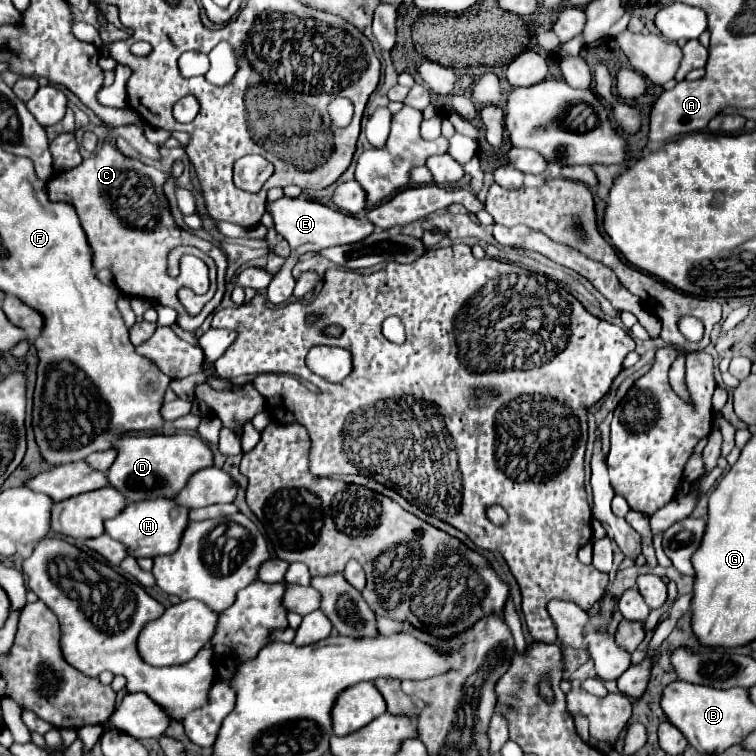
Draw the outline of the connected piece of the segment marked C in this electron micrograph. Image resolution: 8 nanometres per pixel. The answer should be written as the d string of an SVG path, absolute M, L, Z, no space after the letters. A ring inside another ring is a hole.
M102 142L102 148L80 166L60 172L50 184L50 200L52 202L70 202L74 204L82 228L88 236L88 244L94 250L94 268L110 268L114 274L116 286L128 296L142 296L146 300L160 302L164 306L172 306L178 312L178 326L184 330L197 330L207 316L214 312L222 302L226 286L226 256L224 252L208 240L202 240L182 228L176 226L174 216L168 208L168 200L164 194L164 184L168 178L178 178L182 174L182 162L176 160L172 164L172 172L162 172L154 166L142 164L138 158L124 156L110 142ZM174 246L196 246L204 254L208 254L218 266L218 290L214 298L202 308L197 316L190 316L186 308L180 304L172 278L168 276L168 252Z

